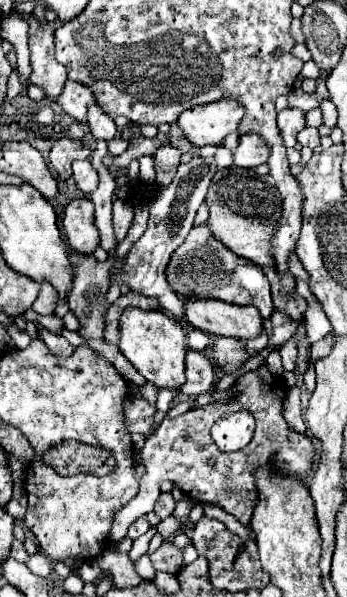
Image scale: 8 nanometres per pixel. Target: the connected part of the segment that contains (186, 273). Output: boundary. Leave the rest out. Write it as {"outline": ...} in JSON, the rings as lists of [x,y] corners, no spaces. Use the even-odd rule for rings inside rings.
{"outline":[[[208,224],[194,226],[190,230],[190,236],[186,236],[186,240],[176,248],[174,256],[170,258],[170,264],[166,266],[166,280],[174,294],[184,300],[212,298],[238,306],[250,304],[260,310],[262,318],[270,318],[272,314],[270,284],[262,268],[258,268],[254,262],[236,256],[226,246],[222,246],[220,240],[214,240],[214,234],[210,232]]]}

